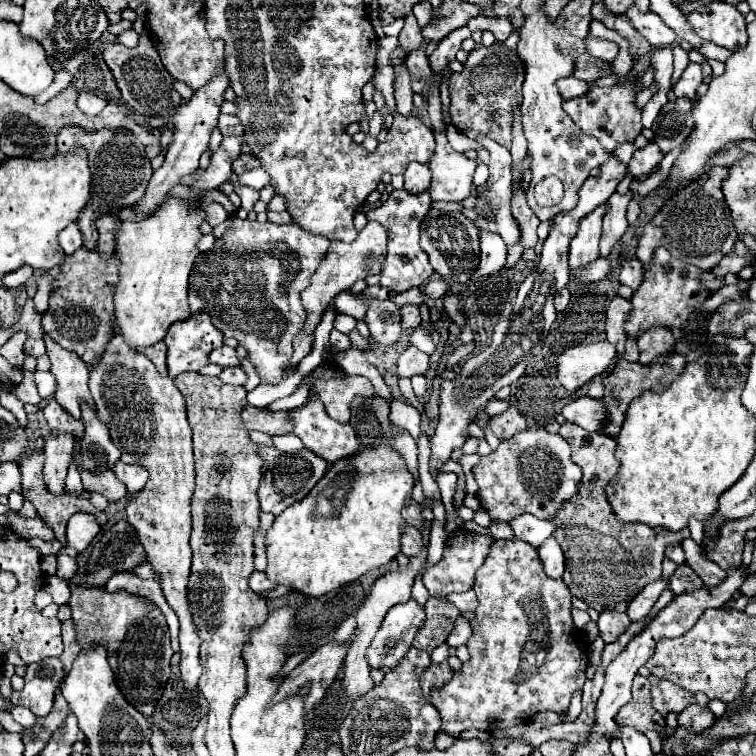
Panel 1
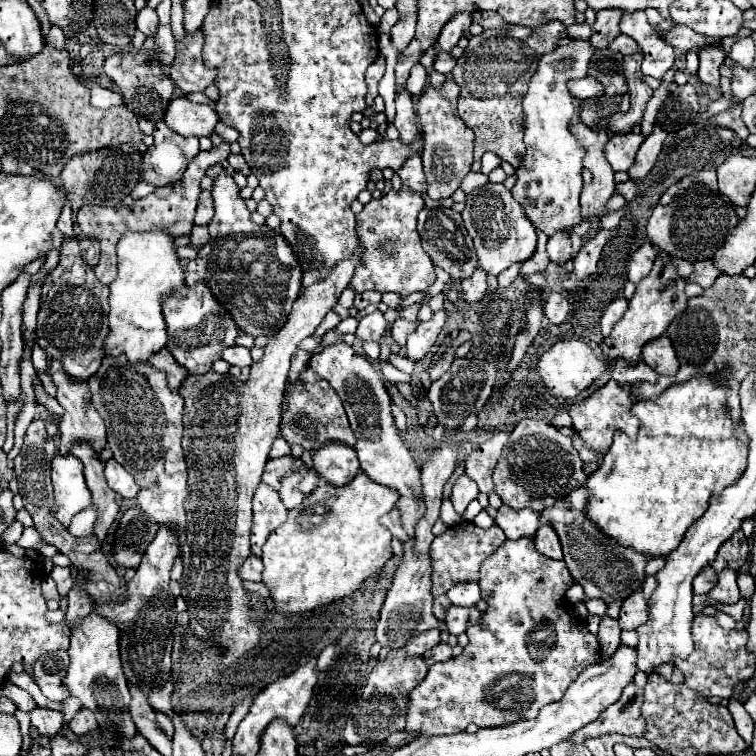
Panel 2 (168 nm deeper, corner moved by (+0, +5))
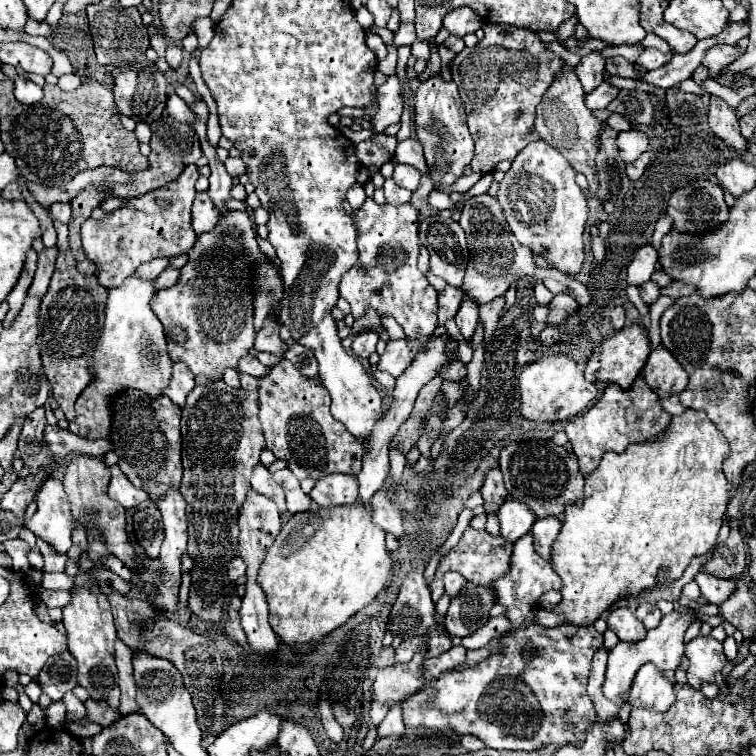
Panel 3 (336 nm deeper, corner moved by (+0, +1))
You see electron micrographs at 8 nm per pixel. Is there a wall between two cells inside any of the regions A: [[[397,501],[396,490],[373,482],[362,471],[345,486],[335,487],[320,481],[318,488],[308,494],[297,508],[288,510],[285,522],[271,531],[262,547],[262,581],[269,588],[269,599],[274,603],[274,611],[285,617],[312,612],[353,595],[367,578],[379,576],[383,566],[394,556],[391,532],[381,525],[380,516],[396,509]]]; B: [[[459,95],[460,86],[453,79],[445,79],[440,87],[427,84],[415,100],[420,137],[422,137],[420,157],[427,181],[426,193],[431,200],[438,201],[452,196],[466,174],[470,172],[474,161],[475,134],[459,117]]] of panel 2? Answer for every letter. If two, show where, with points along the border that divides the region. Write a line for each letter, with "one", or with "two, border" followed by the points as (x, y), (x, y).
A: one
B: one

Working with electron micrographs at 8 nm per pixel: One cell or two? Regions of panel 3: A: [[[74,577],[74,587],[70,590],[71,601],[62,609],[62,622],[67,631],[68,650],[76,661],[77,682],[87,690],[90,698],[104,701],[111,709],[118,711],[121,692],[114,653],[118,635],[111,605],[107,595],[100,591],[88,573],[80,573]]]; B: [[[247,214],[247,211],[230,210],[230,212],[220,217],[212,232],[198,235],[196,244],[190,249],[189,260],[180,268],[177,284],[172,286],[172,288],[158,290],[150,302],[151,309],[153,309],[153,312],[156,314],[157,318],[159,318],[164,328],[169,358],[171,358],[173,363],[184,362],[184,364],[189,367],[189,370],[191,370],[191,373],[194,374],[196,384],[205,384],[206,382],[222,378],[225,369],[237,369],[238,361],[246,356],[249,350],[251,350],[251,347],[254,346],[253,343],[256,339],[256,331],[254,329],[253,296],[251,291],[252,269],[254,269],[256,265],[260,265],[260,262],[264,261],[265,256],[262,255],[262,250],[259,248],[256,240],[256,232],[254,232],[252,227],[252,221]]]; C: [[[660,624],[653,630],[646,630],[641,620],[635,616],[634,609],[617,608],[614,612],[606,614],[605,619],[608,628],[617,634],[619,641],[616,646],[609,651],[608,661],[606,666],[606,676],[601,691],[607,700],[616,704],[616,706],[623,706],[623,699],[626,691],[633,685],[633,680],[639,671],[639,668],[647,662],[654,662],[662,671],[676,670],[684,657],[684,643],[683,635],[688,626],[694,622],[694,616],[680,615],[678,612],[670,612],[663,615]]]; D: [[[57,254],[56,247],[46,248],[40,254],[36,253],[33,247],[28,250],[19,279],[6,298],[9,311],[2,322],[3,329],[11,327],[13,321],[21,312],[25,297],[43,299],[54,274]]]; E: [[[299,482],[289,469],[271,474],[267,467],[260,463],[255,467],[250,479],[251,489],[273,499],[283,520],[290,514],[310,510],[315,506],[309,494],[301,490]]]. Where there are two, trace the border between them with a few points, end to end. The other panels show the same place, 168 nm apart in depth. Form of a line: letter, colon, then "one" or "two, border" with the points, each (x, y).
A: one
B: one
C: two, border (647, 630), (639, 640), (632, 642), (621, 641)
D: two, border (39, 254), (31, 283), (26, 291), (28, 296)
E: two, border (272, 474), (272, 478), (283, 490), (287, 515)

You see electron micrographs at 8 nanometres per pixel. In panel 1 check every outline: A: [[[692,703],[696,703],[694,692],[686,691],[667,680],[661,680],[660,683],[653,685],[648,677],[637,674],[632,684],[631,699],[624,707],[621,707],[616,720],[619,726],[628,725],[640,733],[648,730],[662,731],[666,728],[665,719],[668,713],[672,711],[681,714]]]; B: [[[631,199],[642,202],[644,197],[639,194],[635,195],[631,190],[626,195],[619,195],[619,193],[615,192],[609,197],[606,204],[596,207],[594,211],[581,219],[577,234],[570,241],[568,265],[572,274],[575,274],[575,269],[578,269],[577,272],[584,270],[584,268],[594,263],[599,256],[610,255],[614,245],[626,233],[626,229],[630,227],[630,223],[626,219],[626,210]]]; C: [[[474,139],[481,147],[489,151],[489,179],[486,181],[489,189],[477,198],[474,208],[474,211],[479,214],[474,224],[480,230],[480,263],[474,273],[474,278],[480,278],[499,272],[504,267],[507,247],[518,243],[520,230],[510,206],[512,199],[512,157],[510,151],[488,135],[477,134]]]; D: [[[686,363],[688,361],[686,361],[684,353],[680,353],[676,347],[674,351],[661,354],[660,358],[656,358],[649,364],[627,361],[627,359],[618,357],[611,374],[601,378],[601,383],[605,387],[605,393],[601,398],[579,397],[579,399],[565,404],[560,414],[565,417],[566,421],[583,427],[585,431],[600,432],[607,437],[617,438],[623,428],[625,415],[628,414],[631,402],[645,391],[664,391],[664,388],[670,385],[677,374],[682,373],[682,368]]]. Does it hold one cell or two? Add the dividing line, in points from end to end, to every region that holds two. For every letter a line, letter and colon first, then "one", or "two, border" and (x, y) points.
A: two, border (652, 684), (650, 687), (652, 704), (665, 716)
B: two, border (606, 204), (602, 215), (601, 237), (598, 244), (600, 255)
C: two, border (480, 231), (484, 229), (497, 233), (507, 246)
D: two, border (601, 398), (605, 419), (600, 432)

